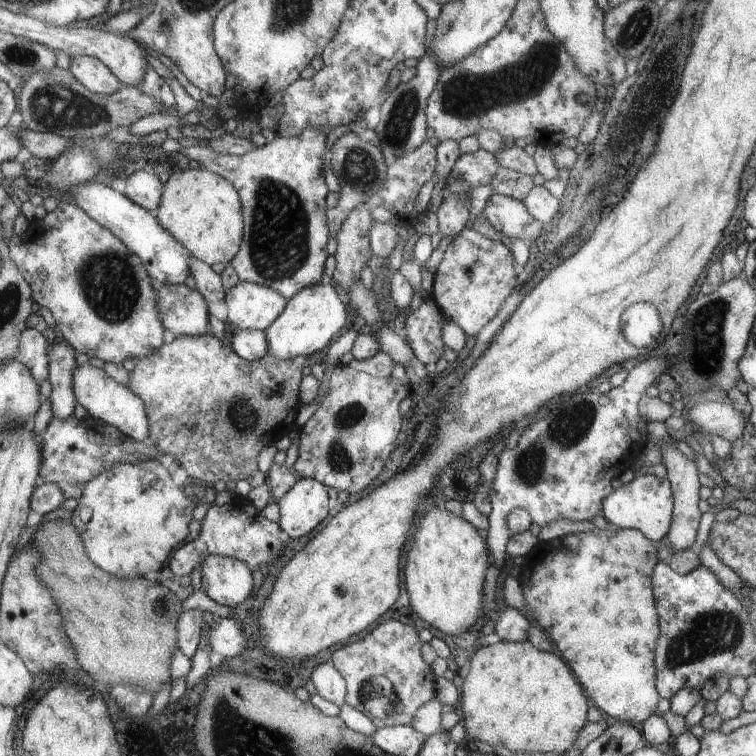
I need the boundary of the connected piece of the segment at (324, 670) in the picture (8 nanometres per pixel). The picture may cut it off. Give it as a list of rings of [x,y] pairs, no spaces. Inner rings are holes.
[[[320,664],[312,674],[312,684],[324,700],[342,707],[347,696],[347,685],[341,673],[332,664]]]

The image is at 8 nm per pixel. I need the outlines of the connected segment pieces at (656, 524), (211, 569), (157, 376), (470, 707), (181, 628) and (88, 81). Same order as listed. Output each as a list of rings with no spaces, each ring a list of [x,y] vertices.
[[[645,471],[638,474],[632,482],[622,484],[601,503],[601,512],[609,523],[622,529],[635,529],[648,536],[653,542],[660,541],[672,528],[672,494],[668,479],[660,479]]]
[[[209,555],[201,563],[201,590],[217,604],[235,608],[254,588],[248,564],[231,557]]]
[[[210,333],[198,337],[189,335],[177,335],[173,342],[165,344],[157,352],[148,357],[136,361],[135,368],[129,372],[127,387],[138,398],[144,400],[145,410],[149,418],[149,438],[150,446],[155,447],[160,453],[173,456],[180,463],[180,466],[188,473],[189,481],[195,483],[199,488],[200,484],[204,486],[215,484],[220,480],[227,483],[229,480],[246,480],[252,488],[257,488],[267,481],[267,474],[263,474],[256,464],[257,457],[264,447],[275,444],[282,437],[287,436],[291,431],[297,428],[294,423],[296,418],[296,406],[298,406],[298,392],[300,392],[300,380],[302,380],[302,370],[306,366],[306,357],[299,355],[292,359],[278,359],[268,354],[255,362],[247,362],[242,359],[232,347],[223,344],[221,340],[211,336]]]
[[[501,641],[492,646],[483,646],[469,659],[464,674],[464,684],[460,688],[457,712],[465,727],[467,742],[486,742],[492,747],[505,747],[516,753],[559,753],[564,754],[577,741],[586,725],[588,704],[581,684],[576,682],[566,662],[556,656],[556,652],[542,651],[529,641],[512,643]]]
[[[197,609],[184,610],[178,622],[178,647],[190,660],[196,655],[200,636],[204,630],[203,612]]]
[[[72,55],[68,70],[78,82],[92,93],[110,95],[120,89],[120,80],[100,59],[85,55]]]

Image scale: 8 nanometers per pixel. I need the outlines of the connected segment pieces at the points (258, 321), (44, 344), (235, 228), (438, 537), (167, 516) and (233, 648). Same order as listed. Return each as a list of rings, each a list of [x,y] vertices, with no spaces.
[[[240,281],[225,292],[228,322],[238,331],[264,331],[285,311],[287,301],[272,288]]]
[[[24,330],[19,339],[18,362],[30,370],[30,375],[44,384],[44,394],[50,399],[50,338],[42,330]]]
[[[202,167],[199,170],[174,170],[168,178],[168,182],[163,184],[161,200],[155,215],[158,223],[177,242],[180,242],[192,257],[210,267],[217,263],[229,264],[240,251],[240,244],[242,244],[242,204],[238,192],[228,179],[212,171]]]
[[[434,504],[430,506],[430,510],[423,512],[418,522],[418,531],[415,532],[411,542],[405,569],[405,586],[410,598],[410,606],[421,620],[442,633],[452,635],[466,633],[476,620],[480,620],[478,614],[482,602],[482,584],[484,584],[484,574],[488,570],[487,542],[484,542],[484,538],[472,524],[462,516],[448,512],[442,504]]]
[[[148,457],[147,459],[137,461],[136,463],[118,463],[95,477],[93,481],[85,486],[82,497],[78,499],[78,507],[73,512],[71,522],[82,536],[85,550],[88,552],[90,560],[96,563],[98,567],[101,567],[104,571],[108,571],[109,574],[117,575],[121,578],[144,577],[150,571],[159,572],[162,569],[162,566],[165,566],[164,562],[168,560],[170,552],[172,552],[180,542],[184,543],[186,536],[188,536],[188,524],[192,522],[192,510],[194,510],[194,508],[194,502],[192,502],[192,500],[190,500],[190,498],[188,498],[174,482],[172,482],[170,472],[166,470],[166,466],[160,464],[160,462],[156,462],[154,458]]]
[[[215,618],[212,626],[205,628],[208,631],[208,642],[213,649],[213,656],[220,655],[227,659],[244,652],[247,639],[244,636],[239,621],[231,618]]]

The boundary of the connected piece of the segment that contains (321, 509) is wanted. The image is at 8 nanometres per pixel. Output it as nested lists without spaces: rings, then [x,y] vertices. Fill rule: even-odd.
[[[309,477],[298,478],[291,490],[288,490],[280,500],[276,502],[280,507],[279,528],[286,532],[292,539],[300,538],[304,534],[310,534],[330,512],[328,504],[333,504],[328,496],[328,486],[324,483],[317,482],[316,479]]]

